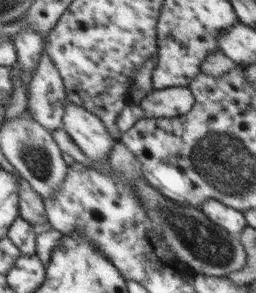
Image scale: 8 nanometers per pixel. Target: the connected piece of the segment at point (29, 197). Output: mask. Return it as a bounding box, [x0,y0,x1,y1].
[19,176,52,233]

